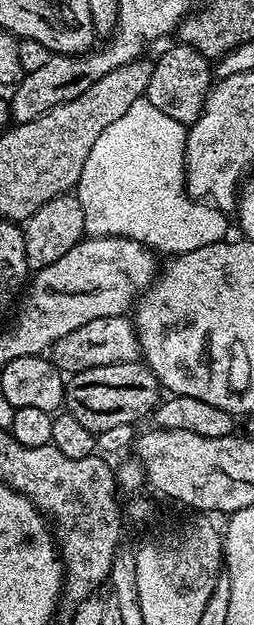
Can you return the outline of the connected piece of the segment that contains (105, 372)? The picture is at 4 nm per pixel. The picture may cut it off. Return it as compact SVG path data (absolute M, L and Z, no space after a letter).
M141 360L130 363L106 364L71 374L65 382L65 408L82 427L97 434L113 427L137 424L148 416L162 399L160 381Z

